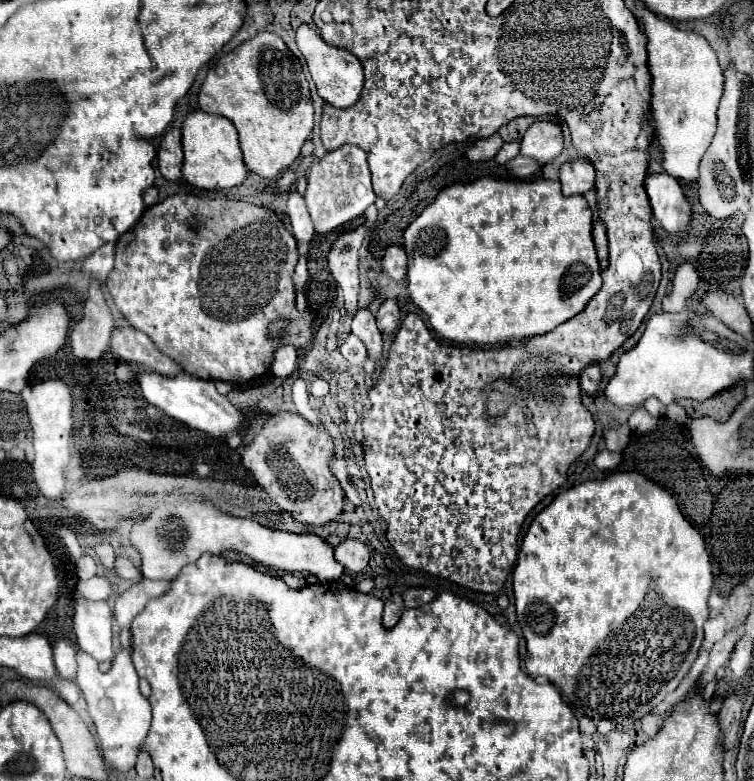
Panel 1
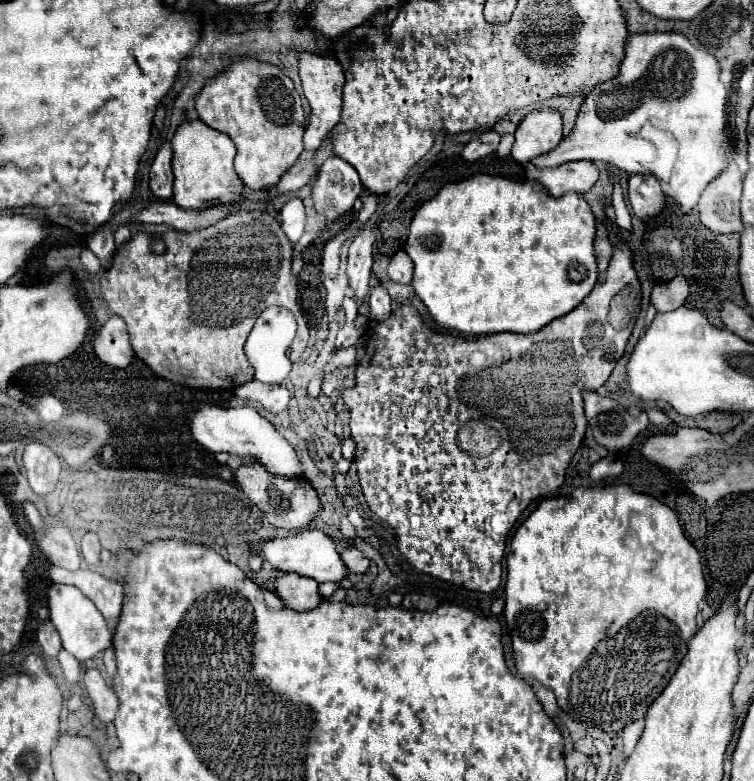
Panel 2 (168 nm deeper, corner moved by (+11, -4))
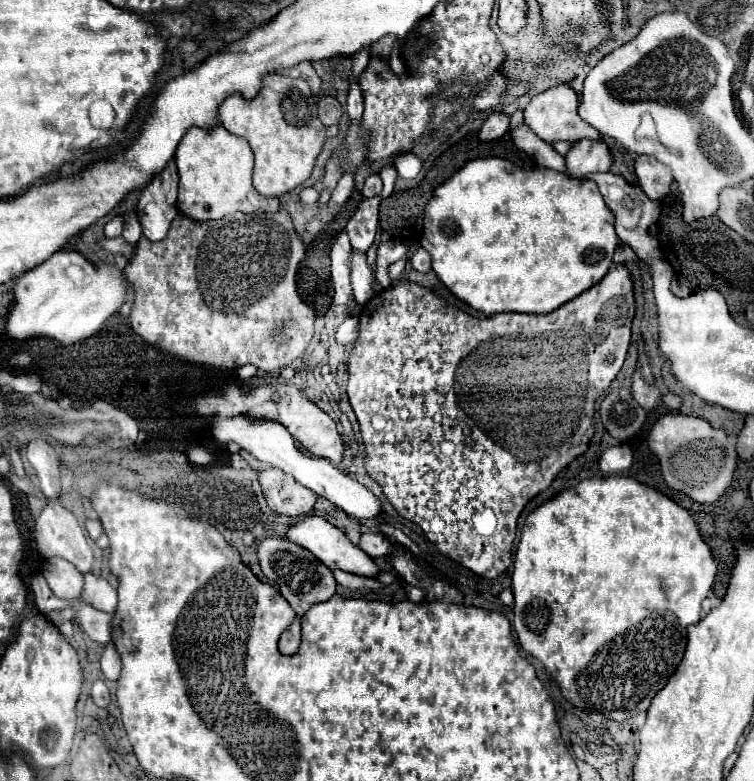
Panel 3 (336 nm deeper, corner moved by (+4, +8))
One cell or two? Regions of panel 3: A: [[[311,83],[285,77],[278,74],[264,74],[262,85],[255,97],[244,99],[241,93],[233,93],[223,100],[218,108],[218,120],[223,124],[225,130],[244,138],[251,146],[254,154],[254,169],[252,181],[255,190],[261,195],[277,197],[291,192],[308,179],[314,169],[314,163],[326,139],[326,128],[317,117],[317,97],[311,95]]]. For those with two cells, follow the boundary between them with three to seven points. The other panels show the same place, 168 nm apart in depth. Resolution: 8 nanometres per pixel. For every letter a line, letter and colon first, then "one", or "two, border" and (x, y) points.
A: one

